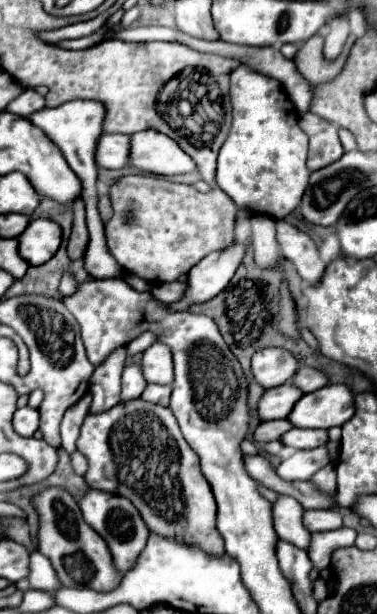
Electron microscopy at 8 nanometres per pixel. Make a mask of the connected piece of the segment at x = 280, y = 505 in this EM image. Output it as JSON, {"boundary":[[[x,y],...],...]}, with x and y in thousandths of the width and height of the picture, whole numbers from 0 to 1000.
{"boundary":[[[735,808],[735,814],[719,821],[724,834],[724,853],[729,866],[745,879],[814,896],[820,889],[820,866],[804,860],[798,840],[804,840],[804,824],[772,811],[772,808]]]}

